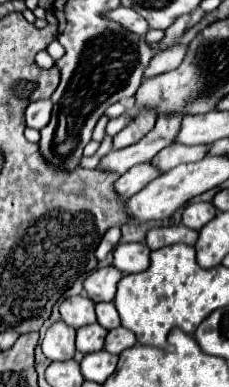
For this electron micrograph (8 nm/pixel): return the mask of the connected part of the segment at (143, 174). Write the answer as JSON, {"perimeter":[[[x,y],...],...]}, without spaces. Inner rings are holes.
{"perimeter":[[[139,164],[133,166],[131,170],[127,170],[123,176],[119,176],[119,180],[115,182],[115,192],[127,200],[133,194],[137,194],[141,188],[145,188],[151,180],[155,180],[159,176],[159,170],[151,164]]]}

